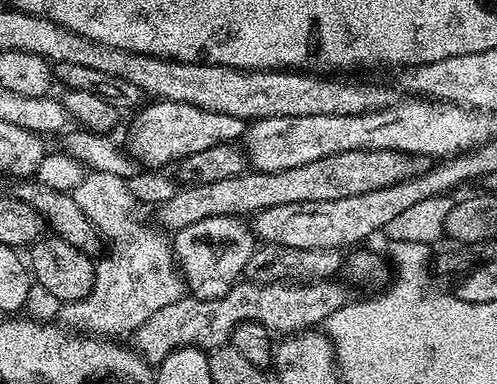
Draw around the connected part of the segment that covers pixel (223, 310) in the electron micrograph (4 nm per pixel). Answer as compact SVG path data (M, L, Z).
M331 278L307 282L238 282L222 298L213 300L198 300L188 294L170 306L162 306L156 314L150 314L133 333L132 344L139 355L156 366L178 347L205 350L223 347L231 339L236 325L242 322L258 322L268 331L282 336L307 331L323 325L334 310L342 310L342 306L350 303L349 285L338 281Z

